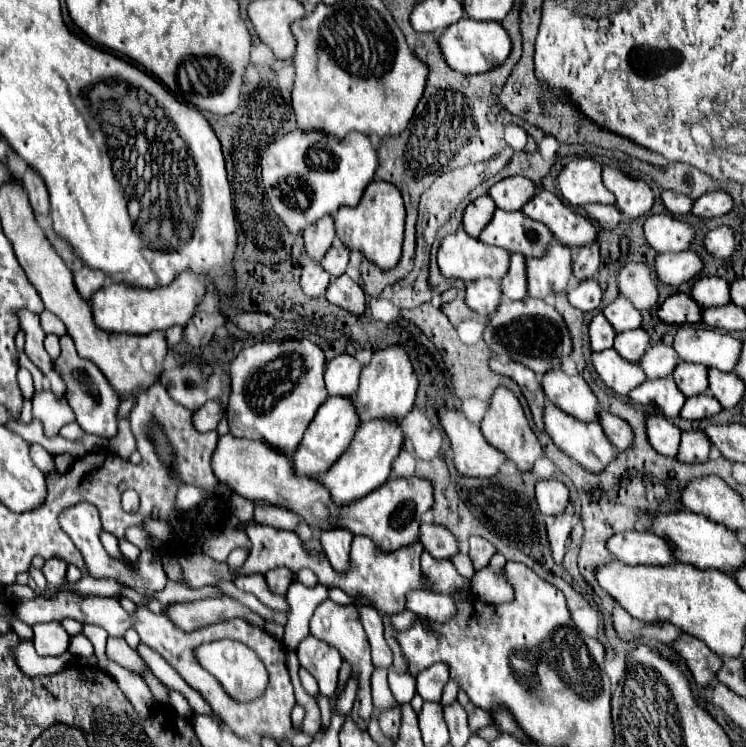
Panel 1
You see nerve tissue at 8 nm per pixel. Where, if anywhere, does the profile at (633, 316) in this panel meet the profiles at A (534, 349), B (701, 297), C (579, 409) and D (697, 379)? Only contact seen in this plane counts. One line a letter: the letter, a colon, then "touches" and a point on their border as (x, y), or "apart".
A: apart
B: apart
C: apart
D: apart

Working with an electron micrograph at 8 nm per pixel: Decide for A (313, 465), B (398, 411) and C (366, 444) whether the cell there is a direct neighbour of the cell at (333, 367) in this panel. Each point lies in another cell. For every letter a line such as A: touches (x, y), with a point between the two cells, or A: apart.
A: touches (341, 395)
B: touches (358, 382)
C: apart

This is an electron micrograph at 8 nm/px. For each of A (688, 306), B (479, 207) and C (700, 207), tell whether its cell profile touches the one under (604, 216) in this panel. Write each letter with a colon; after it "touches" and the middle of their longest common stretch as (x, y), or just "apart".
A: apart
B: apart
C: apart

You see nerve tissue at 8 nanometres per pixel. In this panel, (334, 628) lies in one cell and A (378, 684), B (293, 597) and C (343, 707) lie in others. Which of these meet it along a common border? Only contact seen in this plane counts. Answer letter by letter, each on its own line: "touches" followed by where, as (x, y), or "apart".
A: touches (370, 691)
B: touches (313, 614)
C: touches (356, 693)

